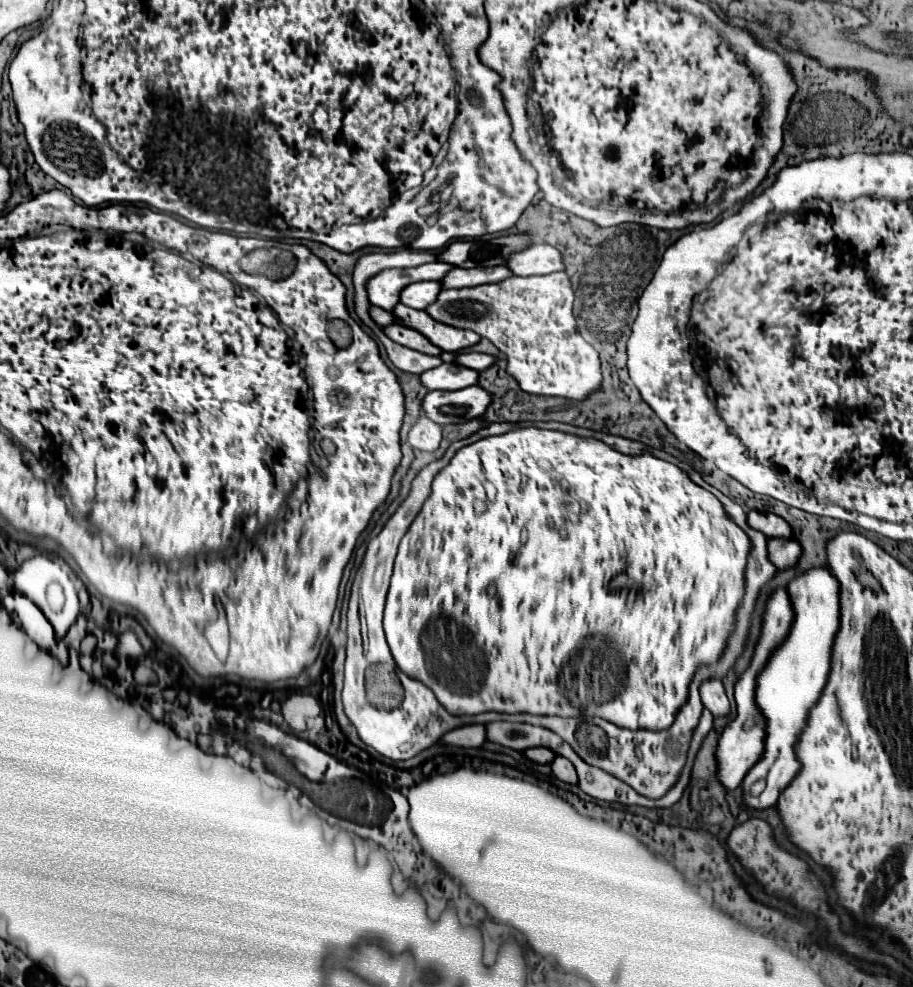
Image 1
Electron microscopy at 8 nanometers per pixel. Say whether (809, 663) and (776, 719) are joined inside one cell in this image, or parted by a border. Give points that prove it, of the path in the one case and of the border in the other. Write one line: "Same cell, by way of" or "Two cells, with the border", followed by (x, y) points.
Same cell, by way of (797, 691)

